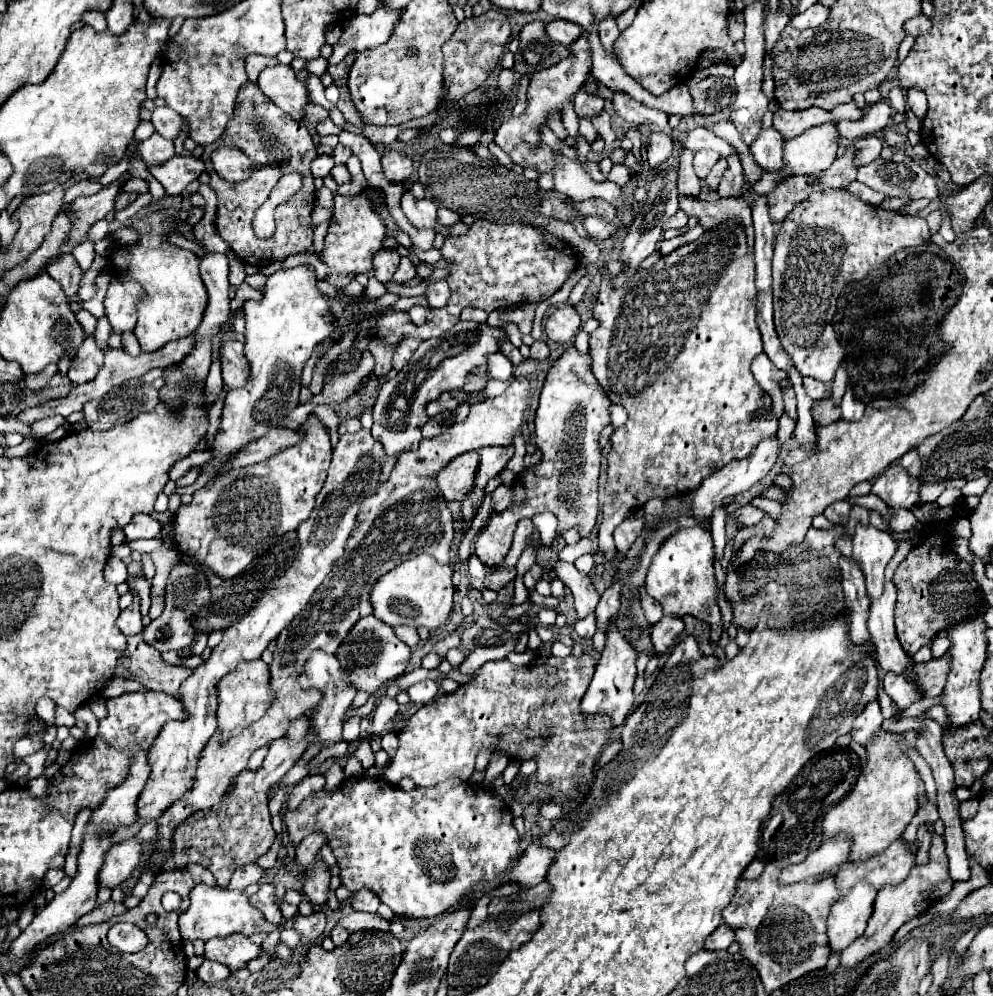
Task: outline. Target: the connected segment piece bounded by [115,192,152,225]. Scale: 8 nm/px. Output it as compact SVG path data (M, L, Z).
M149 192L144 194L144 197L138 197L128 207L115 211L115 219L123 225L128 225L132 218L135 217L144 207L152 203L152 197Z

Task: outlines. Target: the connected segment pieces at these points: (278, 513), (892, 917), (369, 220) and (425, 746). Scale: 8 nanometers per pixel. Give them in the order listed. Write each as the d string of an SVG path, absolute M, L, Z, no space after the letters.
M308 416L302 430L306 430L306 436L296 446L272 456L266 462L216 476L202 490L194 492L194 500L188 506L180 506L174 518L174 548L210 566L220 578L232 578L242 572L256 556L266 552L278 536L286 534L288 530L296 530L298 524L304 522L314 508L314 498L326 480L332 456L330 436L326 432L326 426L316 416Z
M932 834L932 844L930 844L930 858L928 858L928 864L922 864L922 866L914 866L914 870L908 874L908 878L902 882L902 884L896 884L896 886L884 886L878 896L876 896L876 902L874 902L874 912L868 920L868 926L866 926L866 932L854 940L844 952L842 952L842 966L846 968L852 968L856 966L862 958L882 950L890 940L892 936L896 934L896 930L912 920L914 916L918 916L920 912L924 912L928 906L932 906L938 898L946 896L952 888L954 888L954 880L950 878L948 874L948 856L946 856L946 850L944 850L944 838L938 836L938 834Z
M340 194L334 196L334 216L330 220L330 228L328 228L328 236L324 240L326 250L322 256L322 262L326 262L330 266L330 274L326 276L326 280L338 288L350 284L350 280L354 280L356 274L366 274L368 278L374 276L374 268L372 268L372 258L378 250L386 248L386 224L382 222L380 210L376 208L376 200L374 196L368 194L358 194L358 196L350 196L350 198L342 198Z
M536 654L534 662L530 666L514 666L506 658L486 662L478 676L460 686L452 694L442 694L438 700L424 704L400 730L400 746L396 750L396 756L388 762L388 766L382 770L380 778L386 784L396 786L402 778L414 780L418 788L430 788L450 778L468 780L474 772L474 760L480 750L500 752L508 754L512 760L536 762L534 778L540 784L552 786L560 792L570 792L574 788L582 790L584 786L594 782L594 764L600 756L602 748L610 742L610 734L614 730L612 718L606 714L592 714L586 716L580 710L580 700L586 692L588 682L592 680L596 660L590 654L582 656L540 656Z

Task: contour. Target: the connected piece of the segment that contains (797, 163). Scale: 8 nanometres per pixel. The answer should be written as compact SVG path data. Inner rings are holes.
M832 122L804 130L804 134L784 142L782 178L826 170L836 158L836 148L838 132Z

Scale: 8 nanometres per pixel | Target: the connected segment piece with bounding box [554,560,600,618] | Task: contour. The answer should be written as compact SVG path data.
M562 560L556 562L554 572L570 588L570 592L574 596L574 608L578 612L578 618L584 618L586 614L594 612L594 608L600 600L600 594L594 590L590 576L580 572L574 564L568 564Z

